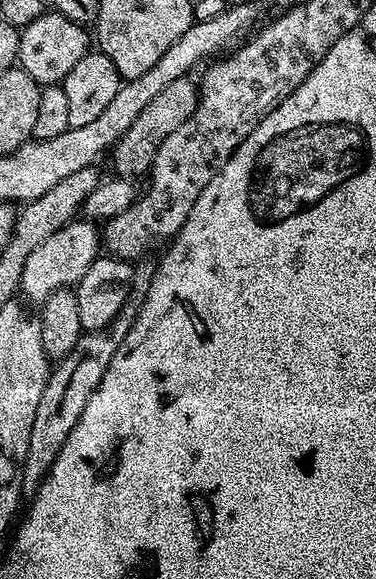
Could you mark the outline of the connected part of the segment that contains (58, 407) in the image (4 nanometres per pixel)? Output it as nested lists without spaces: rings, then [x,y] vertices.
[[[140,260],[134,266],[131,294],[121,307],[121,311],[117,311],[117,315],[111,320],[110,326],[106,329],[84,332],[79,338],[77,347],[73,347],[69,355],[58,358],[48,372],[45,391],[41,391],[41,403],[37,403],[37,415],[33,415],[33,431],[29,431],[29,451],[25,455],[23,464],[24,498],[34,497],[39,484],[47,478],[47,472],[53,467],[61,447],[65,447],[65,439],[69,439],[69,431],[77,427],[77,419],[81,419],[81,411],[85,411],[85,403],[89,403],[89,395],[93,395],[97,383],[101,383],[101,375],[105,375],[109,367],[109,359],[117,355],[117,347],[121,347],[125,335],[137,319],[143,300],[147,298],[151,280],[155,278],[156,262],[147,260]]]

